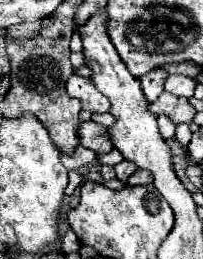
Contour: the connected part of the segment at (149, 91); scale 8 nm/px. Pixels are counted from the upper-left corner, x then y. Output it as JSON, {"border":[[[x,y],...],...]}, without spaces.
{"border":[[[152,70],[144,76],[140,76],[142,82],[142,90],[148,102],[156,102],[158,96],[164,92],[164,80],[166,80],[166,72],[164,70]]]}

